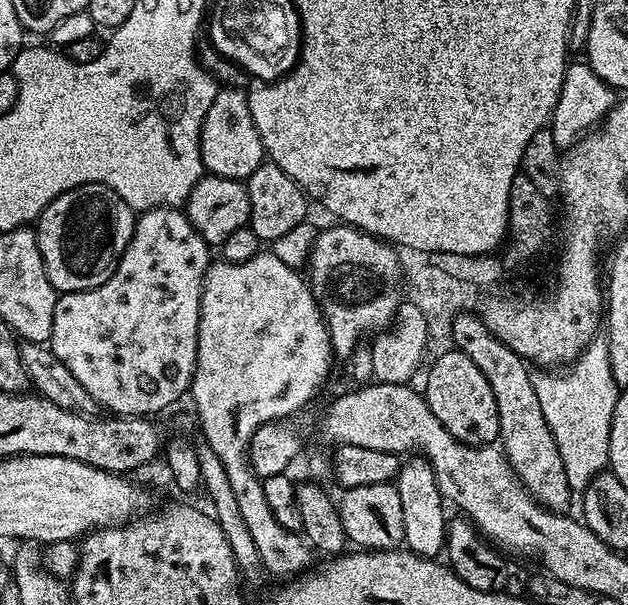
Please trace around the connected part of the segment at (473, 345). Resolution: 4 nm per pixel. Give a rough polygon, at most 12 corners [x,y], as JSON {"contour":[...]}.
{"contour":[[476,313],[453,345],[487,376],[499,446],[540,506],[571,491],[530,367]]}

